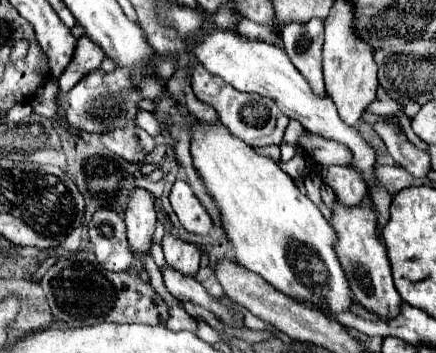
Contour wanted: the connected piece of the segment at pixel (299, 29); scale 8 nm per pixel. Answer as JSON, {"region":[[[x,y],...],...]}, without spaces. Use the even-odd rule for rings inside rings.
{"region":[[[310,19],[306,25],[290,23],[282,27],[282,47],[286,55],[318,97],[326,95],[322,81],[322,35],[324,23],[318,19]]]}

